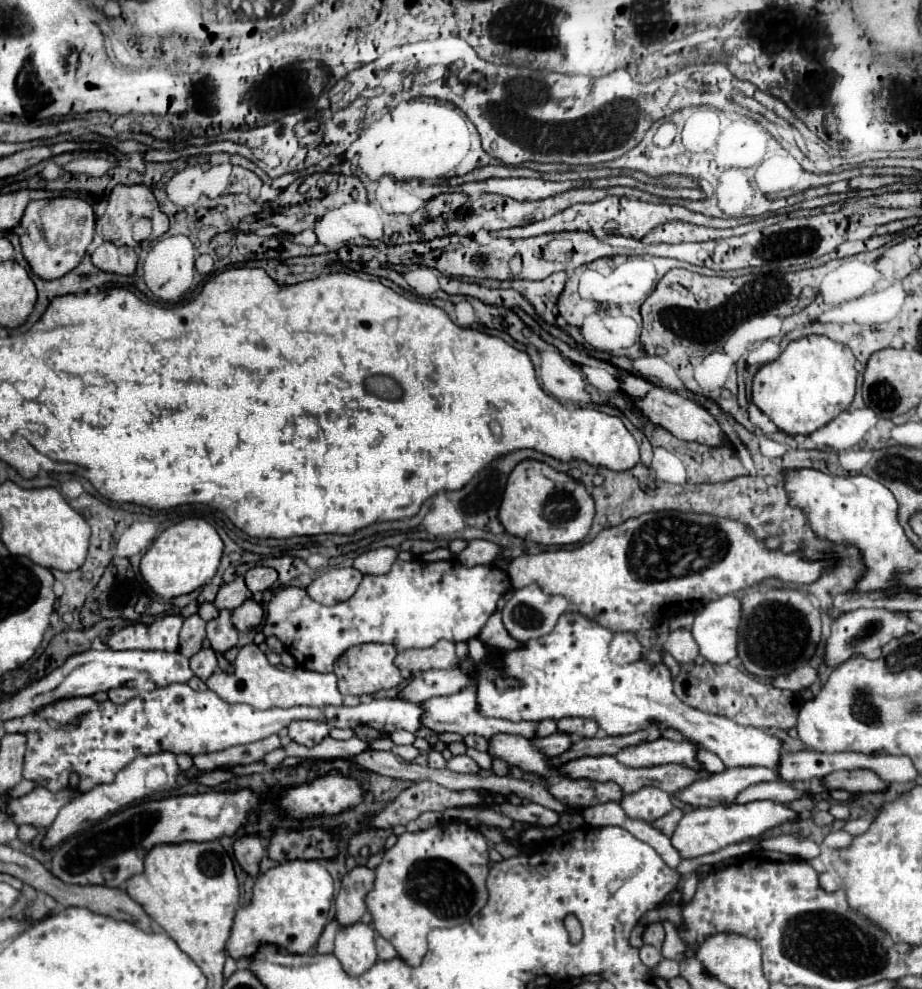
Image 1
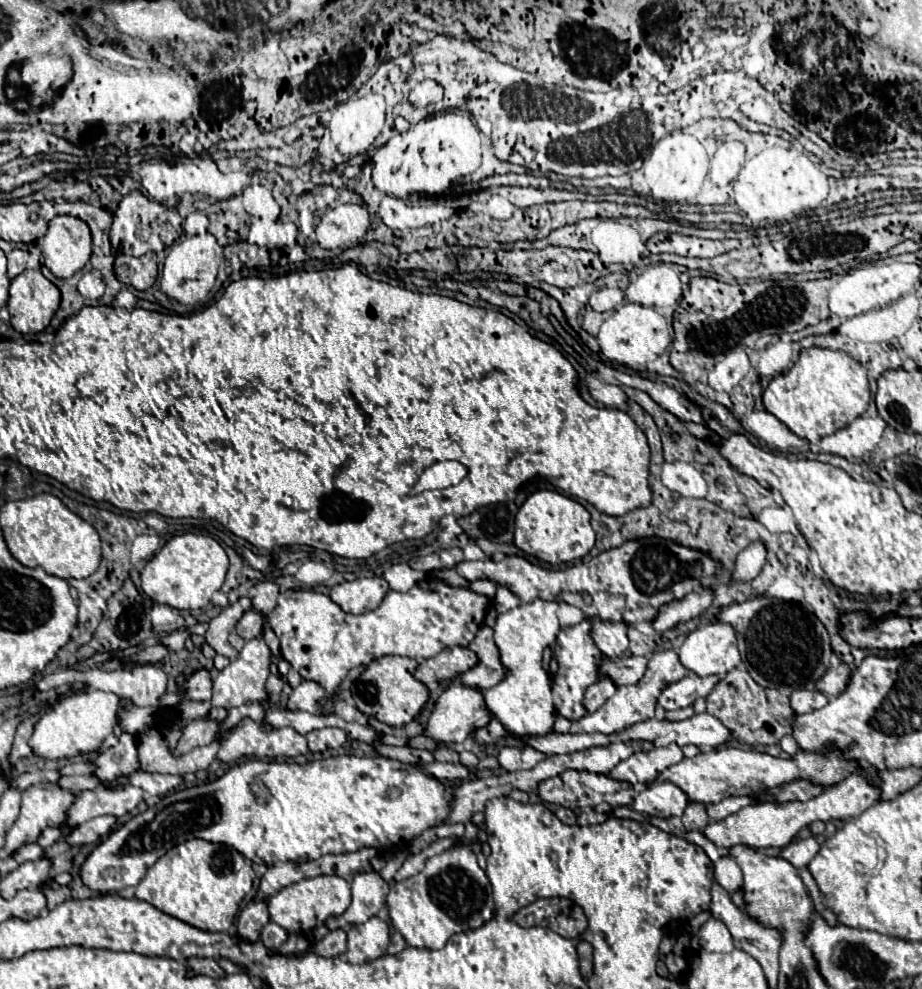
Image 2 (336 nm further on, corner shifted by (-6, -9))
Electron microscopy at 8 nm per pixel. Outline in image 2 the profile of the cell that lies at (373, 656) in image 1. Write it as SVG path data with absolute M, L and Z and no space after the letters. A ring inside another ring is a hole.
M383 656L379 660L373 660L353 684L351 694L353 694L355 706L365 716L373 716L379 722L389 724L393 728L409 724L429 700L429 692L425 684L413 678L415 668L417 668L417 662L405 656Z

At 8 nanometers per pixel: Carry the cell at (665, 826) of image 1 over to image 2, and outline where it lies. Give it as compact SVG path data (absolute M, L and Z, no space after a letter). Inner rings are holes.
M689 802L685 814L683 814L683 826L685 830L697 830L701 832L705 826L707 826L709 818L707 818L707 812L705 812L705 806L699 804L699 802Z

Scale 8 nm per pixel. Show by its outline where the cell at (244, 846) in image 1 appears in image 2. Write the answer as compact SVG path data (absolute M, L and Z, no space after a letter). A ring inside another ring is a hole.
M249 902L249 906L237 918L237 938L257 942L263 926L269 922L269 912L265 902Z

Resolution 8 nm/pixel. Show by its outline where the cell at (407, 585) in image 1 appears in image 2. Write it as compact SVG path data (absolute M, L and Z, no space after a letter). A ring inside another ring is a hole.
M427 576L427 580L421 580L409 592L389 590L389 594L385 596L383 604L377 610L361 616L343 612L325 594L313 590L287 590L279 594L277 608L267 616L267 622L275 630L281 642L281 656L291 664L291 668L295 668L305 680L315 680L317 684L321 684L327 696L335 696L351 668L369 664L371 660L377 660L381 656L397 654L419 660L419 658L431 658L447 646L469 646L469 642L475 638L475 632L483 626L487 608L489 600L485 596L475 594L467 588L451 588L441 580L437 580L435 576Z

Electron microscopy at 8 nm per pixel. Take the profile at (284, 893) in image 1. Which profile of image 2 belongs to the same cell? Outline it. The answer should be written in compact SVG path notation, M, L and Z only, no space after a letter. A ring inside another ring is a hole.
M317 876L307 878L301 882L295 882L283 890L279 890L275 896L267 900L267 908L271 914L271 920L279 926L283 926L289 934L297 932L309 932L319 924L325 924L325 920L333 914L341 914L351 904L351 884L339 876Z

